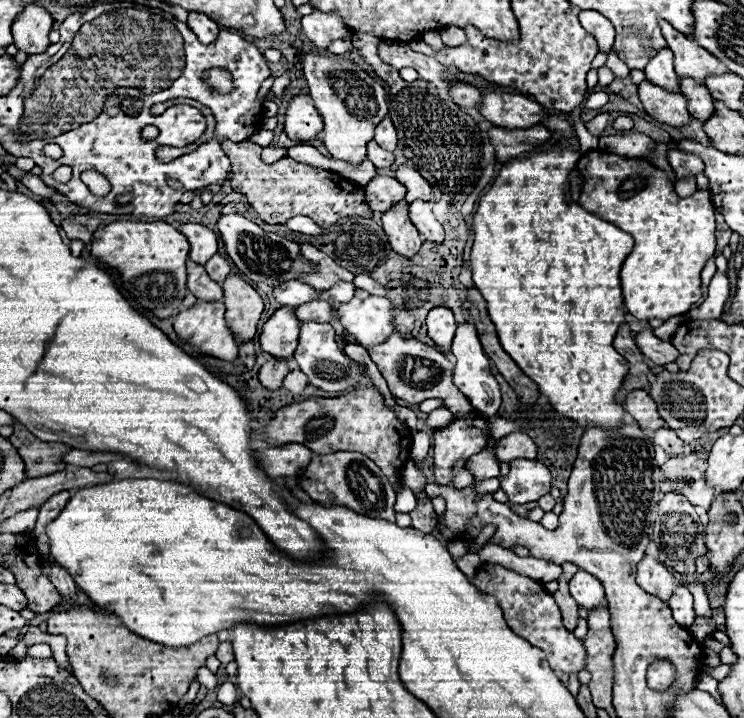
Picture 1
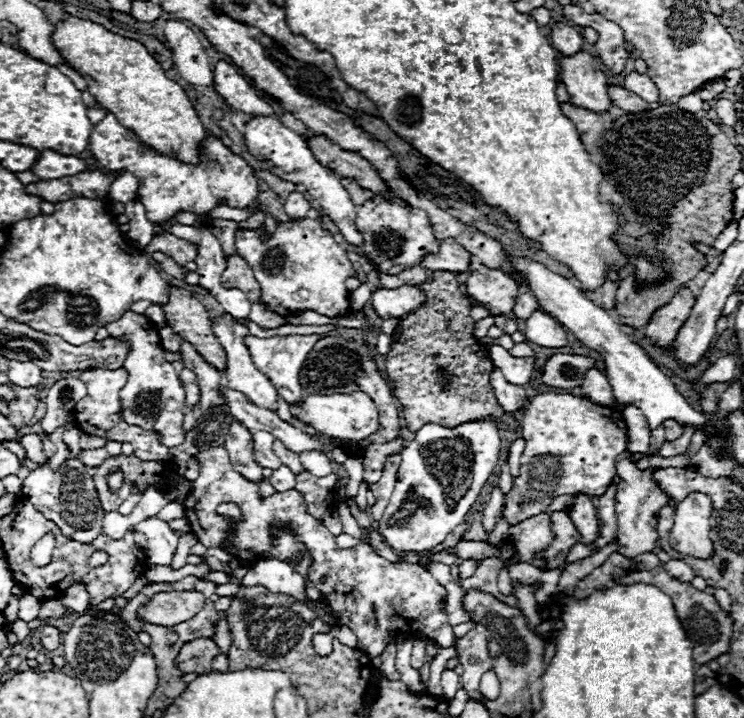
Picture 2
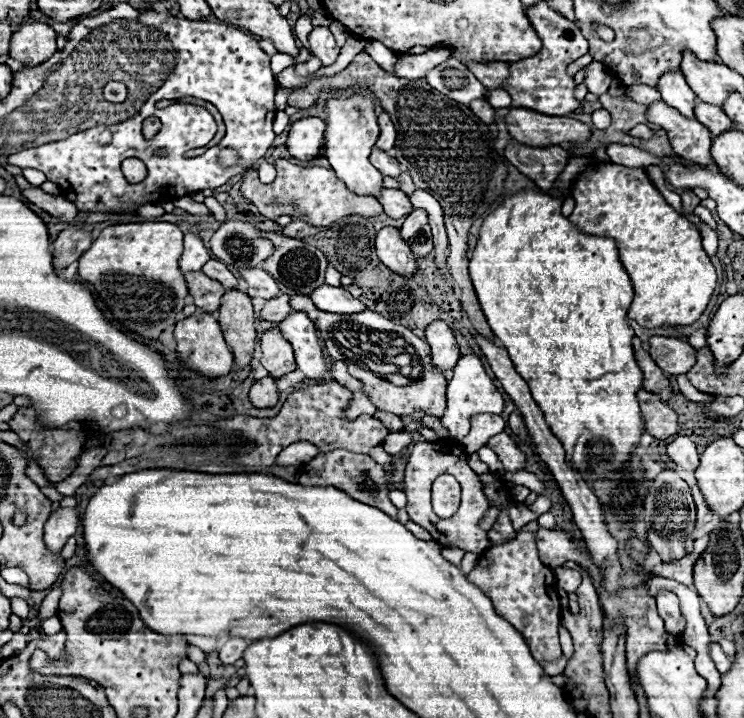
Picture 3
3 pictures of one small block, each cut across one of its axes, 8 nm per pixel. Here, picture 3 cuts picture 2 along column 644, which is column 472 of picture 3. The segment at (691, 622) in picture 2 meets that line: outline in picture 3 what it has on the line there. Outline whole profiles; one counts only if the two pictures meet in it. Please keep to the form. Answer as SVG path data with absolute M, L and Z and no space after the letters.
M532 520L528 524L524 524L518 530L518 536L508 542L508 544L500 544L494 546L490 550L486 550L484 554L480 554L478 566L466 576L472 584L480 586L492 600L496 614L500 614L504 620L508 620L512 626L516 626L516 630L520 630L520 634L524 636L524 640L528 642L532 656L538 662L552 662L556 658L562 656L560 650L560 642L558 642L558 624L560 624L560 602L558 602L558 584L556 584L556 576L552 572L552 568L548 568L546 564L540 562L538 556L538 548L536 548L536 534L538 530L538 522Z

